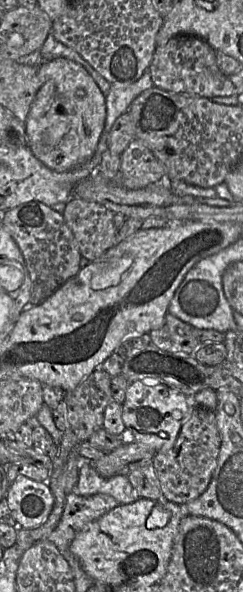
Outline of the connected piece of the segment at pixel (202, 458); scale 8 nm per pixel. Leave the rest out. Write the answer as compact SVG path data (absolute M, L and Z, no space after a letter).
M194 406L189 419L182 425L176 441L168 448L156 452L152 465L159 480L162 498L176 504L186 504L205 492L217 464L221 437L214 411Z

